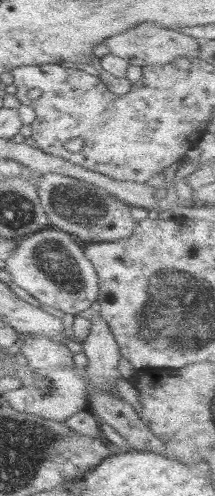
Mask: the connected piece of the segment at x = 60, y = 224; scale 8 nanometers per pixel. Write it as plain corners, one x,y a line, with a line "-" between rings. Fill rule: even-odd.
48,173
35,175
37,179
37,193
41,200
41,207
47,214
48,222
58,230
67,232
80,241
82,244
97,242
114,242
118,239
128,238
135,230
135,219
132,218
128,205
115,196
112,196
107,190
90,184
85,180
75,179
63,174

